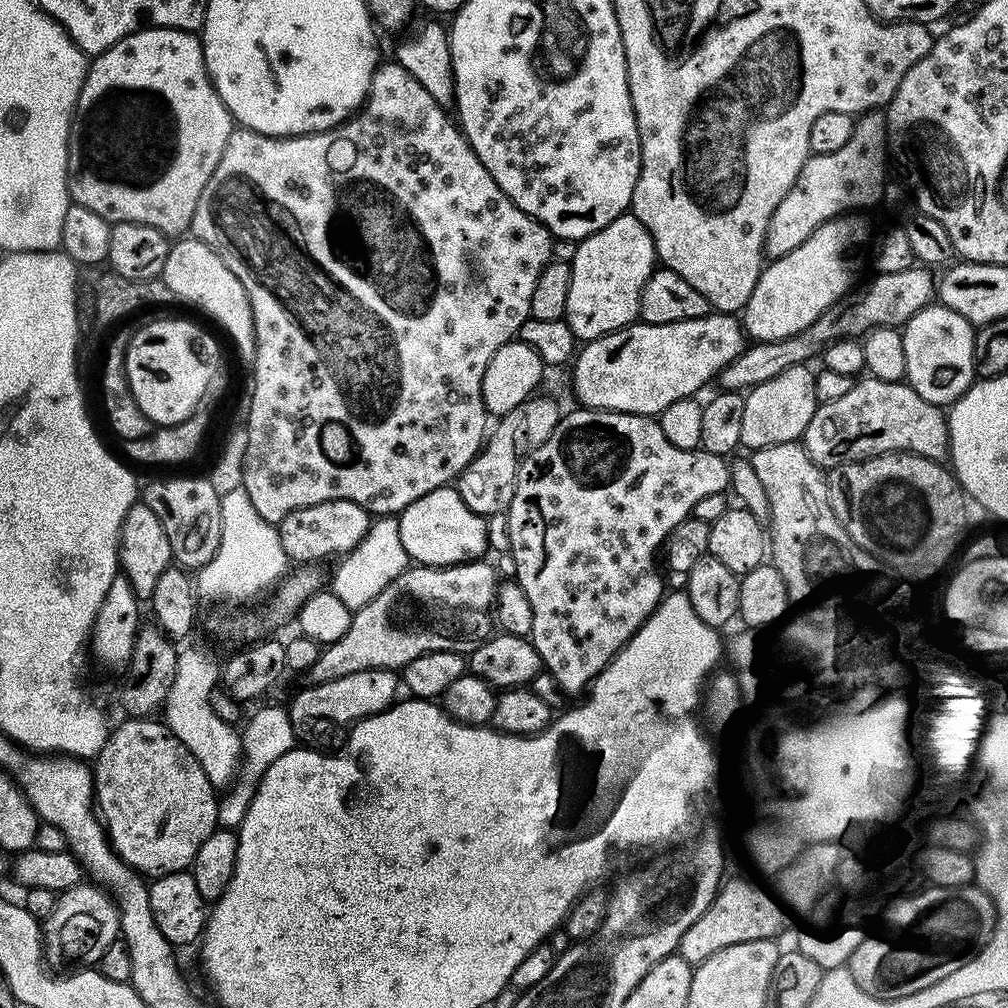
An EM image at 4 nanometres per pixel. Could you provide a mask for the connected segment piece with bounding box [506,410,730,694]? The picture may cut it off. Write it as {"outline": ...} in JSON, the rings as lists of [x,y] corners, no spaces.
{"outline":[[[565,411],[560,417],[558,426],[554,426],[554,430],[550,434],[550,438],[546,438],[546,442],[542,442],[542,446],[531,449],[521,459],[520,469],[516,475],[516,489],[514,490],[514,498],[510,502],[508,511],[506,513],[506,519],[508,519],[508,544],[512,547],[512,564],[516,567],[516,573],[514,573],[514,579],[517,584],[522,586],[522,590],[526,594],[526,598],[530,598],[530,610],[534,610],[534,622],[532,623],[532,634],[531,641],[534,646],[534,650],[538,650],[540,655],[541,665],[546,669],[551,676],[553,676],[560,685],[561,692],[565,694],[571,694],[571,692],[583,693],[585,689],[591,685],[592,681],[595,680],[596,675],[610,663],[616,655],[626,646],[626,642],[631,638],[632,635],[636,633],[637,630],[643,626],[646,622],[646,618],[650,618],[650,614],[656,611],[656,607],[662,603],[666,595],[666,587],[664,588],[664,580],[660,577],[661,569],[658,567],[658,553],[663,549],[664,539],[668,537],[674,530],[674,526],[678,526],[683,522],[683,520],[689,519],[692,516],[692,508],[698,506],[698,502],[702,502],[702,498],[706,498],[710,494],[718,494],[719,492],[724,492],[725,489],[729,487],[730,484],[730,464],[723,455],[716,455],[714,453],[707,452],[705,450],[697,450],[691,448],[690,450],[682,450],[681,448],[676,448],[674,442],[670,442],[666,438],[666,434],[662,434],[659,423],[651,416],[635,416],[629,412],[606,412],[599,411],[587,411],[584,415],[579,416],[576,412]]]}

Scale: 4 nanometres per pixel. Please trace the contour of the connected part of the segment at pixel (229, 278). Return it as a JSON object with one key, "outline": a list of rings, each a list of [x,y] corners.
{"outline":[[[195,238],[177,239],[172,244],[170,254],[166,254],[162,279],[166,282],[166,286],[170,286],[177,301],[185,300],[186,303],[201,308],[206,315],[213,316],[232,335],[232,340],[242,355],[248,358],[255,357],[256,334],[252,327],[250,298],[242,282],[238,282],[238,278],[230,274],[230,266],[226,266],[222,258],[218,258],[213,248]]]}

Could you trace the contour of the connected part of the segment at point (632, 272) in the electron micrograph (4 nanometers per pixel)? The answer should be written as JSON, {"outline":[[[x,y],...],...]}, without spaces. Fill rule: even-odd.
{"outline":[[[619,216],[610,225],[612,228],[606,226],[608,232],[598,230],[579,241],[575,245],[576,253],[570,256],[572,277],[564,320],[580,342],[597,340],[607,332],[633,323],[637,319],[634,308],[640,308],[638,286],[642,286],[642,278],[651,278],[658,264],[652,236],[636,216]]]}

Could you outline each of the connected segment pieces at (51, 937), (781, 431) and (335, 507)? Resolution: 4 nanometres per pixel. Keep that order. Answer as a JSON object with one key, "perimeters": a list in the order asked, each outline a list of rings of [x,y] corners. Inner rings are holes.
{"perimeters":[[[[81,882],[59,893],[54,910],[42,924],[43,943],[49,961],[57,960],[70,966],[92,966],[104,956],[104,951],[117,942],[120,916],[116,901],[105,889],[92,882]]],[[[795,364],[745,395],[739,436],[744,448],[753,452],[766,446],[795,443],[803,437],[820,402],[810,369],[809,365]]],[[[331,500],[330,502],[318,502],[318,506],[302,506],[302,510],[294,510],[282,518],[278,526],[282,550],[287,554],[289,561],[296,566],[314,566],[318,560],[328,560],[331,556],[343,558],[352,552],[366,538],[368,528],[371,526],[373,517],[367,508],[358,506],[358,502],[349,500]]]]}

